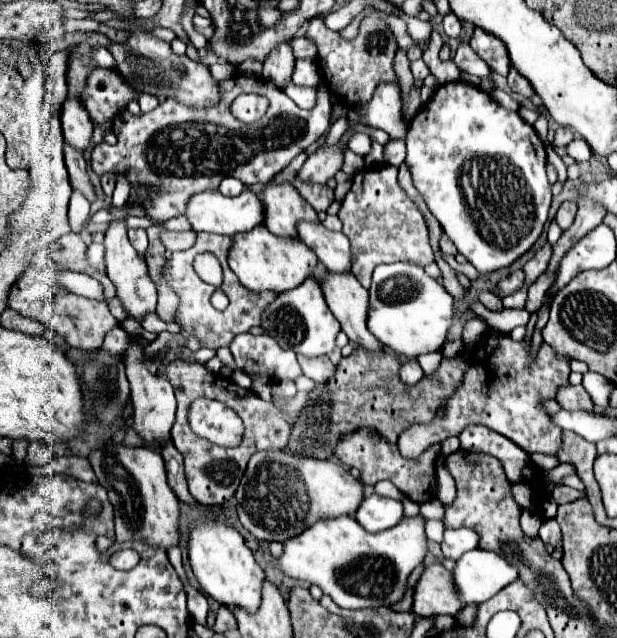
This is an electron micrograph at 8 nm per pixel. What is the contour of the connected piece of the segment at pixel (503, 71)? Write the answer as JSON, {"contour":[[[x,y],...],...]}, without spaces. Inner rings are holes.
{"contour":[[[475,29],[471,37],[473,51],[499,75],[507,77],[509,73],[509,57],[503,43],[491,33],[483,33],[483,29]]]}

